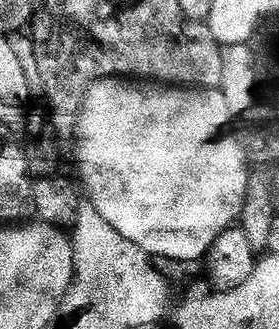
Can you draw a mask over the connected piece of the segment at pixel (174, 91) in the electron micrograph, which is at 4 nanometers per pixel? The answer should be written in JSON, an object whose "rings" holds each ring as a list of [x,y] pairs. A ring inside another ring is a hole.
{"rings":[[[105,76],[101,80],[96,80],[85,91],[85,97],[82,98],[77,110],[77,120],[139,120],[139,186],[86,186],[83,192],[89,203],[95,206],[95,210],[112,228],[119,230],[119,234],[123,234],[123,238],[135,242],[135,246],[139,246],[144,252],[149,253],[150,257],[166,256],[169,259],[201,260],[211,246],[211,242],[215,242],[218,234],[238,219],[245,193],[245,182],[249,177],[250,169],[245,168],[247,157],[240,139],[236,135],[224,136],[221,133],[228,124],[230,127],[231,117],[227,104],[223,102],[220,87],[207,88],[207,94],[205,94],[205,88],[196,86],[174,86],[160,82],[146,82],[140,78]]]}

